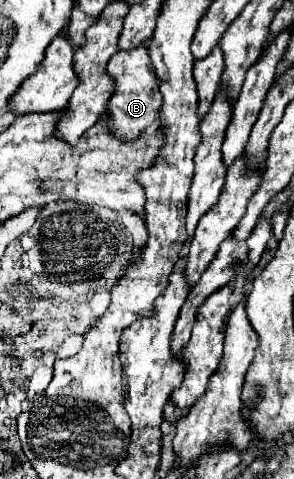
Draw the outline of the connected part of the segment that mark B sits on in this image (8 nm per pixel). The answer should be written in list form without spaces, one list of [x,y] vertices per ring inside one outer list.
[[[148,41],[140,43],[138,47],[132,47],[130,51],[118,51],[112,55],[108,63],[108,73],[112,75],[116,83],[116,91],[112,99],[108,101],[110,109],[110,131],[118,135],[118,139],[136,139],[144,129],[158,127],[158,115],[162,107],[162,93],[158,89],[158,79],[154,75],[150,53],[148,53]]]

